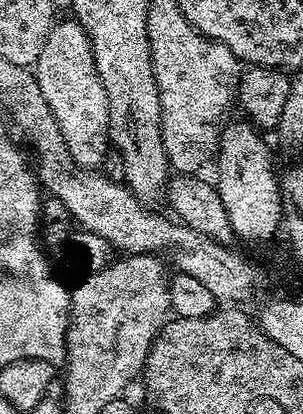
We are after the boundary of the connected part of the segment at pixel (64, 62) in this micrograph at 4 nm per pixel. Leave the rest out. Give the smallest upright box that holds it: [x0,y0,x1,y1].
[34,18,110,170]

